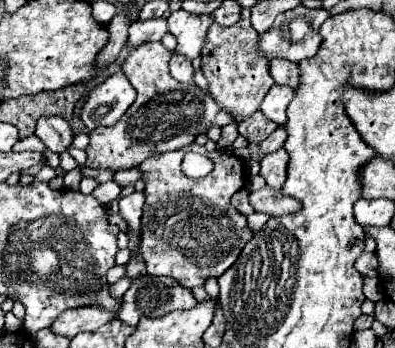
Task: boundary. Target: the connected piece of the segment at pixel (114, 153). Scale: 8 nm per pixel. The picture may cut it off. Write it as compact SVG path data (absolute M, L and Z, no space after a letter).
M143 43L131 49L123 61L121 71L137 91L135 103L125 115L111 127L99 127L91 131L91 143L87 147L87 167L91 169L131 169L141 165L147 157L165 151L177 151L191 145L197 135L207 133L209 127L233 123L233 115L221 109L211 93L197 85L185 85L171 77L167 69L167 57L171 53L161 43Z

